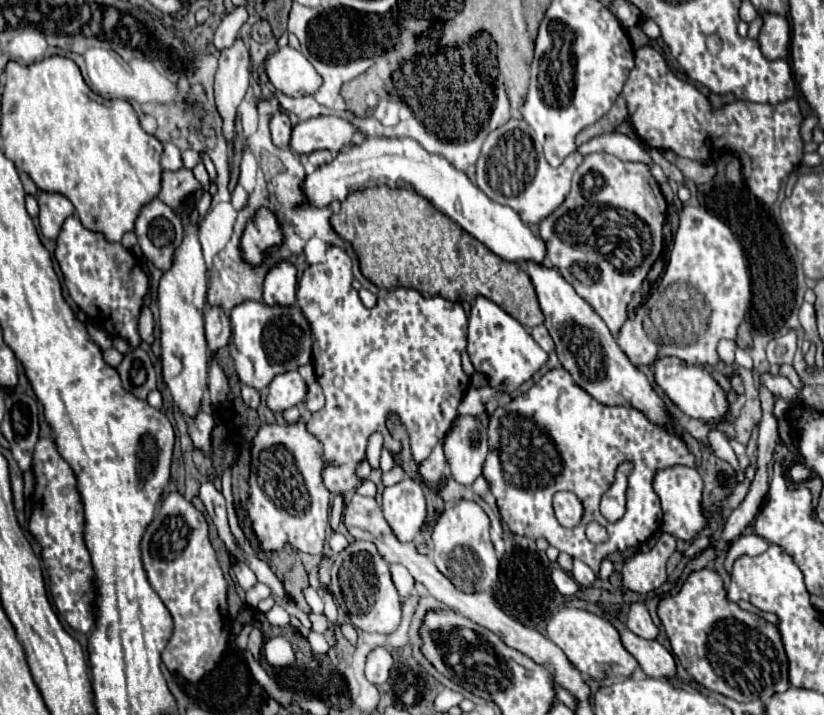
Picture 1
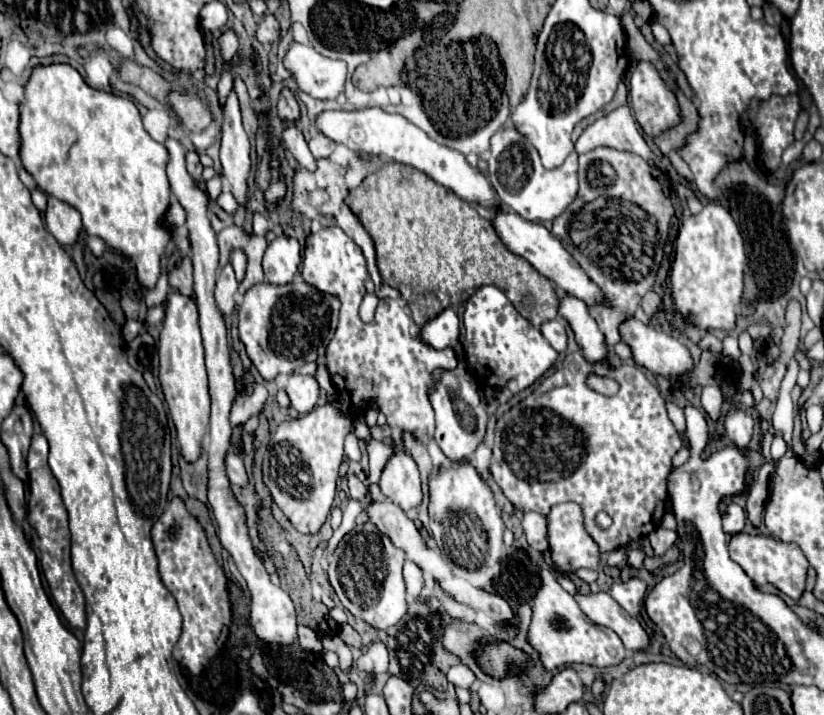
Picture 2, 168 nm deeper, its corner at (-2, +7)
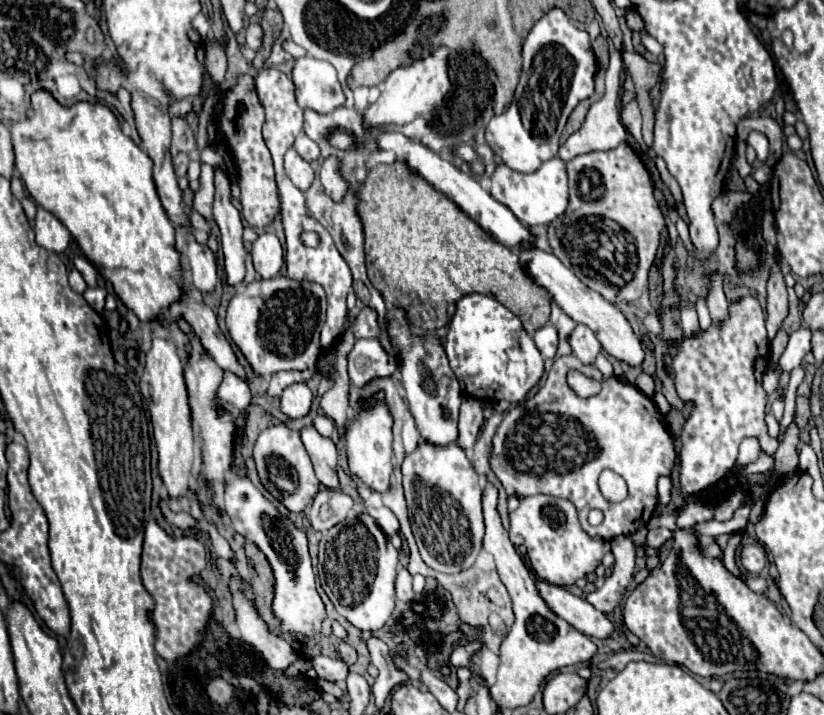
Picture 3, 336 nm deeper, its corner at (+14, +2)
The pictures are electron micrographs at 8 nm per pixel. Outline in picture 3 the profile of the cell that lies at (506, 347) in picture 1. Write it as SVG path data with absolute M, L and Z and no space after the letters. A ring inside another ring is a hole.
M468 294L458 300L444 348L462 392L478 400L494 398L518 404L544 374L544 358L518 316L490 296Z

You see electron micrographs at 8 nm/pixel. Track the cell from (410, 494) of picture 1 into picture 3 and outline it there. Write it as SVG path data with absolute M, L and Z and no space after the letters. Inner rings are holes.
M378 394L376 402L370 410L360 410L360 418L350 422L346 432L346 448L348 448L348 464L350 472L358 476L368 488L376 492L386 492L390 488L390 476L394 472L392 466L392 418L384 404L384 396Z

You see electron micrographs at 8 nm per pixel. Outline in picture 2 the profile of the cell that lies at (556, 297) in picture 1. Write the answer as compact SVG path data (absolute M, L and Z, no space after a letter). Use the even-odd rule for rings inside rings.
M576 297L560 299L560 315L570 323L576 341L584 351L584 357L590 363L606 363L604 359L608 349L604 347L604 335L600 335L600 329L590 317L586 303Z

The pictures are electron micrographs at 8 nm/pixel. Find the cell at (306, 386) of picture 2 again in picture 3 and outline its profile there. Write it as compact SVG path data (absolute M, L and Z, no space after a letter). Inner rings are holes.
M304 382L290 384L284 388L280 398L280 408L288 418L302 418L312 406L312 392Z

